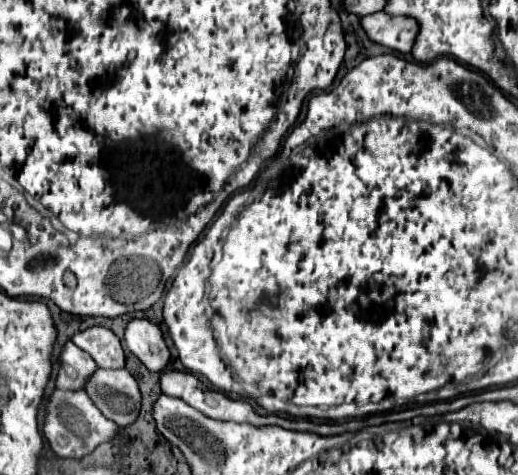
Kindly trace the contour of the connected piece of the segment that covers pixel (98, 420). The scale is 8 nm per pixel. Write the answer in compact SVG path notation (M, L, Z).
M54 390L46 402L46 416L44 416L44 436L54 450L56 456L62 458L82 458L90 454L98 444L108 442L116 432L116 424L98 412L92 406L92 400L84 390Z

